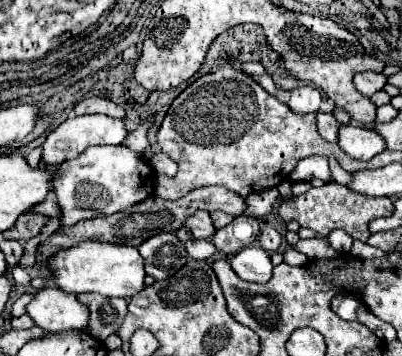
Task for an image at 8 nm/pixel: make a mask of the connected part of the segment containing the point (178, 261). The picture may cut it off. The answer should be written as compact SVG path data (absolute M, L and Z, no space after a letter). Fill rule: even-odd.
M159 233L139 245L139 253L145 259L145 273L155 281L171 277L187 263L185 245L175 233Z

